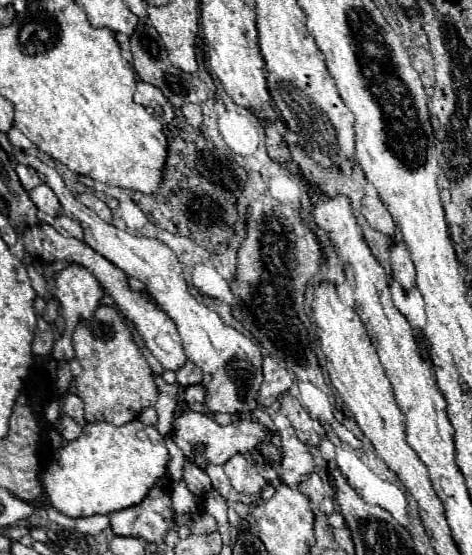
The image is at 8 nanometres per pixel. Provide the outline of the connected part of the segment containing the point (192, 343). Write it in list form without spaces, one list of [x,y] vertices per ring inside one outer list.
[[[17,153],[17,161],[27,167],[33,167],[37,171],[39,179],[53,189],[53,193],[57,195],[57,199],[63,207],[63,215],[81,223],[81,227],[85,231],[85,243],[91,245],[91,249],[95,249],[99,255],[107,257],[107,261],[111,261],[115,267],[123,269],[123,273],[127,273],[127,277],[139,279],[145,285],[147,293],[167,313],[167,317],[171,317],[171,321],[175,321],[187,360],[193,361],[203,371],[203,387],[207,391],[207,397],[205,397],[207,411],[205,413],[207,415],[215,415],[215,413],[235,415],[235,413],[253,411],[257,407],[255,397],[257,397],[259,385],[263,381],[261,351],[249,337],[245,337],[243,333],[239,333],[233,327],[227,327],[213,309],[199,303],[189,293],[185,275],[183,275],[183,267],[181,267],[177,255],[165,243],[161,243],[157,239],[129,235],[129,233],[117,229],[115,225],[109,225],[103,219],[99,219],[99,215],[95,211],[91,211],[81,201],[77,201],[77,197],[65,187],[59,173],[53,167],[49,167],[47,163],[43,163],[41,159],[25,155],[25,153]]]

